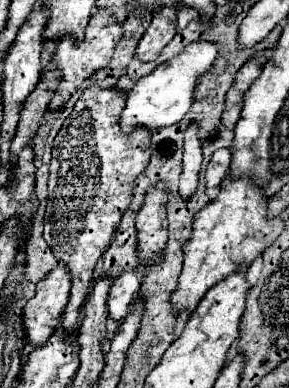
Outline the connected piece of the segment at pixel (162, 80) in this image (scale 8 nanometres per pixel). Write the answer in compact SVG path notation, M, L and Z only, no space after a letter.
M192 42L188 44L186 52L182 52L178 58L172 58L170 62L160 64L152 74L140 78L134 84L134 88L128 92L126 106L120 116L122 132L130 134L138 126L154 130L154 128L164 128L164 126L172 126L180 122L192 106L194 88L198 84L198 78L210 70L216 52L218 52L216 44L212 42Z

